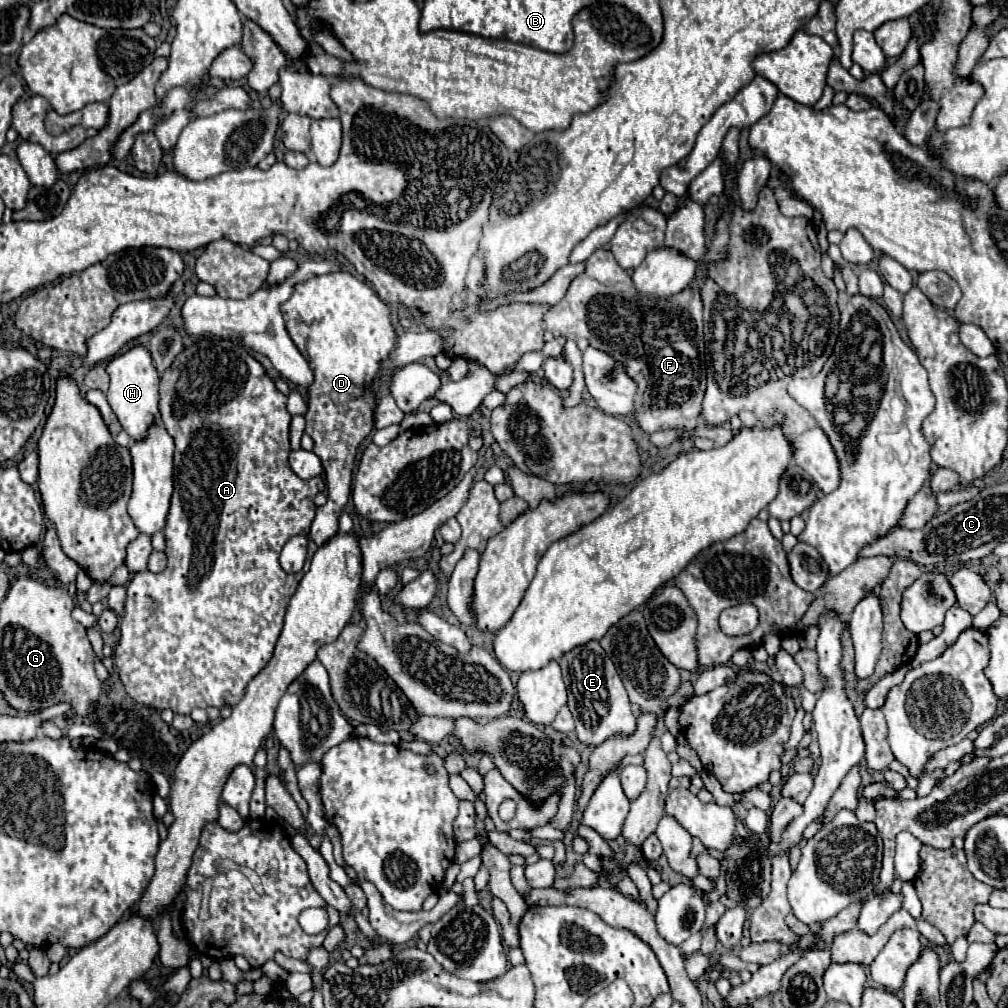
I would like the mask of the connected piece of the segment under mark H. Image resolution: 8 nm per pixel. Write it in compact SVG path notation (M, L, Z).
M135 345L129 351L125 351L123 355L113 357L107 363L107 373L111 377L111 385L107 391L107 401L111 405L111 409L115 411L119 423L123 425L123 429L131 435L131 439L143 439L147 427L159 417L159 373L153 365L151 353L145 345Z

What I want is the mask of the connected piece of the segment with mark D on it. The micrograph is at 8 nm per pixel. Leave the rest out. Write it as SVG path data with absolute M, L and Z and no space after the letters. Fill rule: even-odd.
M343 271L299 283L281 311L291 339L307 357L315 375L313 389L309 389L305 433L315 443L313 453L323 463L329 493L327 503L317 509L309 535L315 543L325 545L333 533L339 533L339 515L349 501L357 449L375 427L375 395L371 385L381 377L377 361L393 351L397 329L389 305L377 297L375 289L367 281Z

